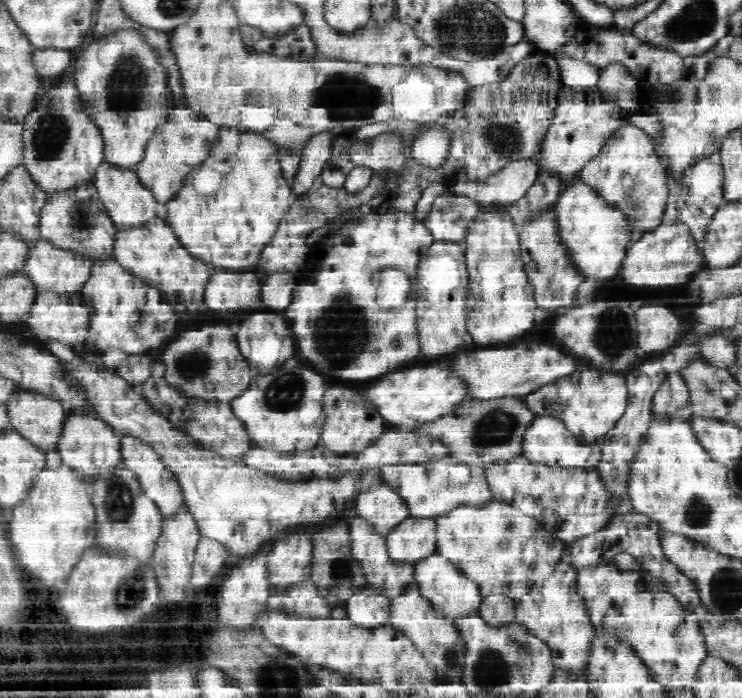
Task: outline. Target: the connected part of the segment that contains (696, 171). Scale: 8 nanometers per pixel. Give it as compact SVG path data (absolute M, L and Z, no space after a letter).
M720 153L711 154L704 160L696 160L692 164L692 170L686 173L682 185L670 184L669 197L664 216L666 223L688 222L692 226L694 238L703 243L707 236L707 228L713 219L714 213L726 202L724 198L724 173L721 165Z

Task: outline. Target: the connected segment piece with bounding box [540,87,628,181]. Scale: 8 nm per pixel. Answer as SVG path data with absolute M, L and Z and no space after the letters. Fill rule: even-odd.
M564 87L561 90L560 105L556 110L549 129L541 142L541 168L554 168L566 181L570 181L578 174L580 169L598 154L602 148L604 138L612 130L626 122L626 112L616 106L616 102L604 102L604 100L592 100L592 106L588 106L584 94L580 90L572 90ZM618 112L618 114L616 114Z

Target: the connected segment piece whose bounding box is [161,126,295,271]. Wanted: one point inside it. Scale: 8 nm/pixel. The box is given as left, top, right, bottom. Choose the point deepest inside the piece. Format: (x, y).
(230, 227)

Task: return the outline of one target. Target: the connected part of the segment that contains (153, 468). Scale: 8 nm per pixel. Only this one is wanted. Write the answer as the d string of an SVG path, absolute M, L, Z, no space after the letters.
M134 434L121 435L121 456L135 471L146 496L153 498L164 515L174 514L182 506L183 492L174 471L165 465L152 443Z

